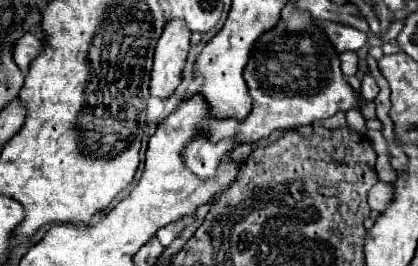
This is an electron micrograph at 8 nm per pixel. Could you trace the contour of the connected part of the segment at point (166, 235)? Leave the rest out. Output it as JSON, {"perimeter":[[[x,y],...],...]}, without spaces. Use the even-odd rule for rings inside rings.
{"perimeter":[[[185,216],[179,219],[175,223],[169,223],[169,225],[165,225],[163,229],[159,229],[157,231],[157,237],[159,237],[159,241],[165,245],[165,247],[169,247],[169,243],[179,235],[179,233],[189,224],[196,221],[196,216]]]}

